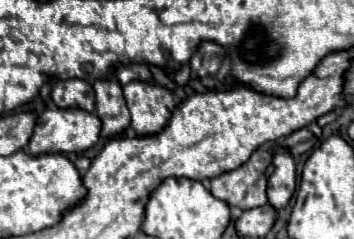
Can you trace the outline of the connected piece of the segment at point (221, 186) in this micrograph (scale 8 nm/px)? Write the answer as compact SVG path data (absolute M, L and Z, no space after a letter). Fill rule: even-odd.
M259 147L247 163L233 171L225 171L219 177L211 179L211 193L213 197L239 207L239 209L253 209L267 203L267 179L265 169L271 163L271 151Z

